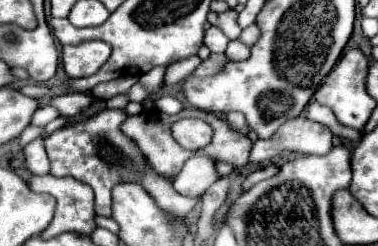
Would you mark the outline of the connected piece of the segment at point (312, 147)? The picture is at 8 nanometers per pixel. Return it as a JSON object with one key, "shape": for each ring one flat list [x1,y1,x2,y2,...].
{"shape":[[304,116,284,122,268,140,258,140,250,152,250,162,260,164,284,150,298,154,328,154,332,148,332,132]]}

